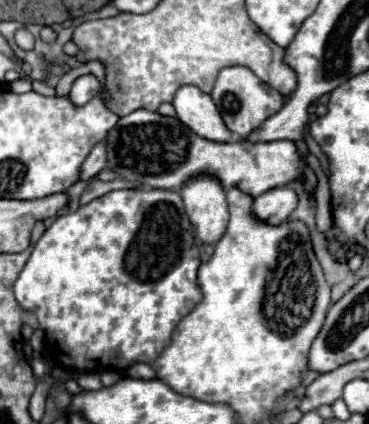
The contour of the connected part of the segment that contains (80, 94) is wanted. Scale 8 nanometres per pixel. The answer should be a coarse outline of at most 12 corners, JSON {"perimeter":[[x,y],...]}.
{"perimeter":[[81,75],[69,97],[75,105],[85,105],[99,95],[101,83],[95,75]]}

